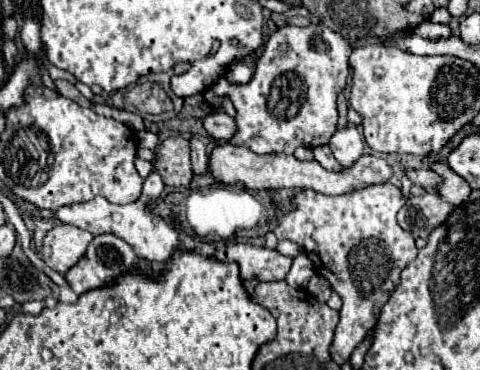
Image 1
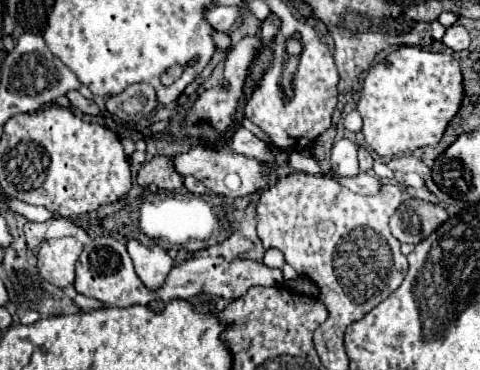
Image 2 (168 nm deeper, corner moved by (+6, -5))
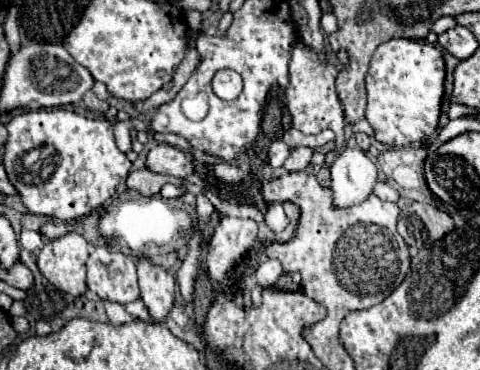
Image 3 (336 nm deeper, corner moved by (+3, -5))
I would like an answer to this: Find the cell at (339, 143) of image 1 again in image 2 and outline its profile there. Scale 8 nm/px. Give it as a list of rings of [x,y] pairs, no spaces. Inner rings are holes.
[[[339,139],[331,149],[331,167],[343,177],[353,177],[359,173],[357,167],[357,145],[351,139]]]

